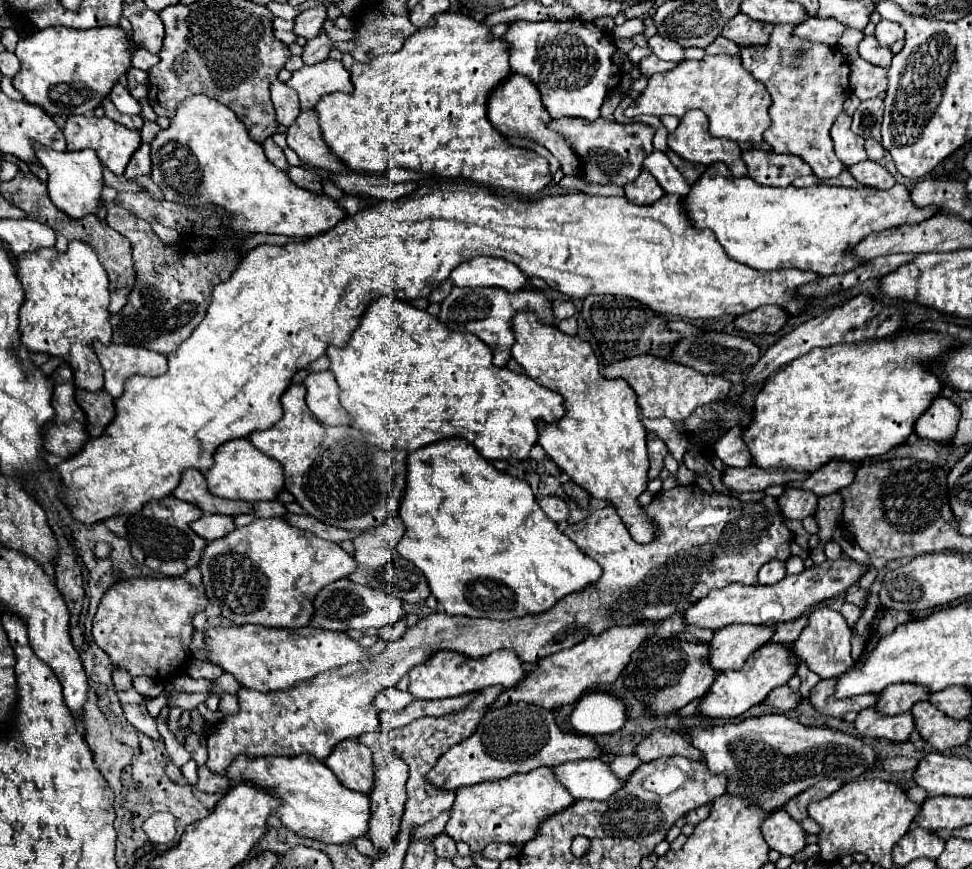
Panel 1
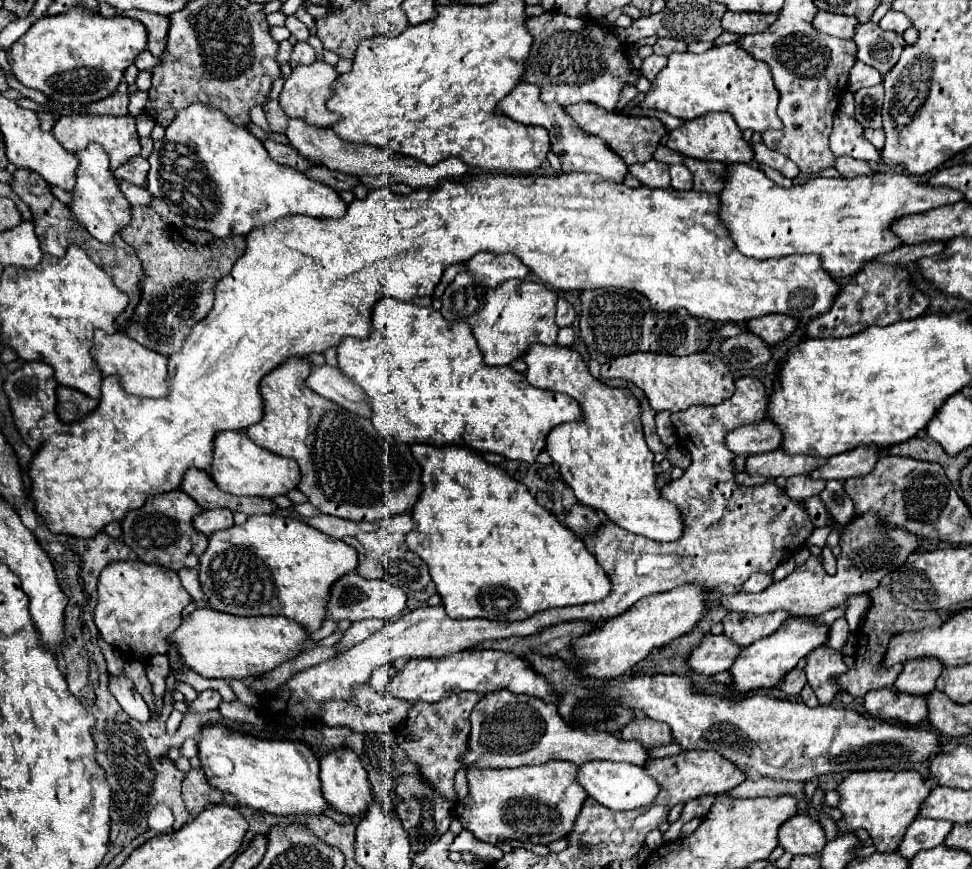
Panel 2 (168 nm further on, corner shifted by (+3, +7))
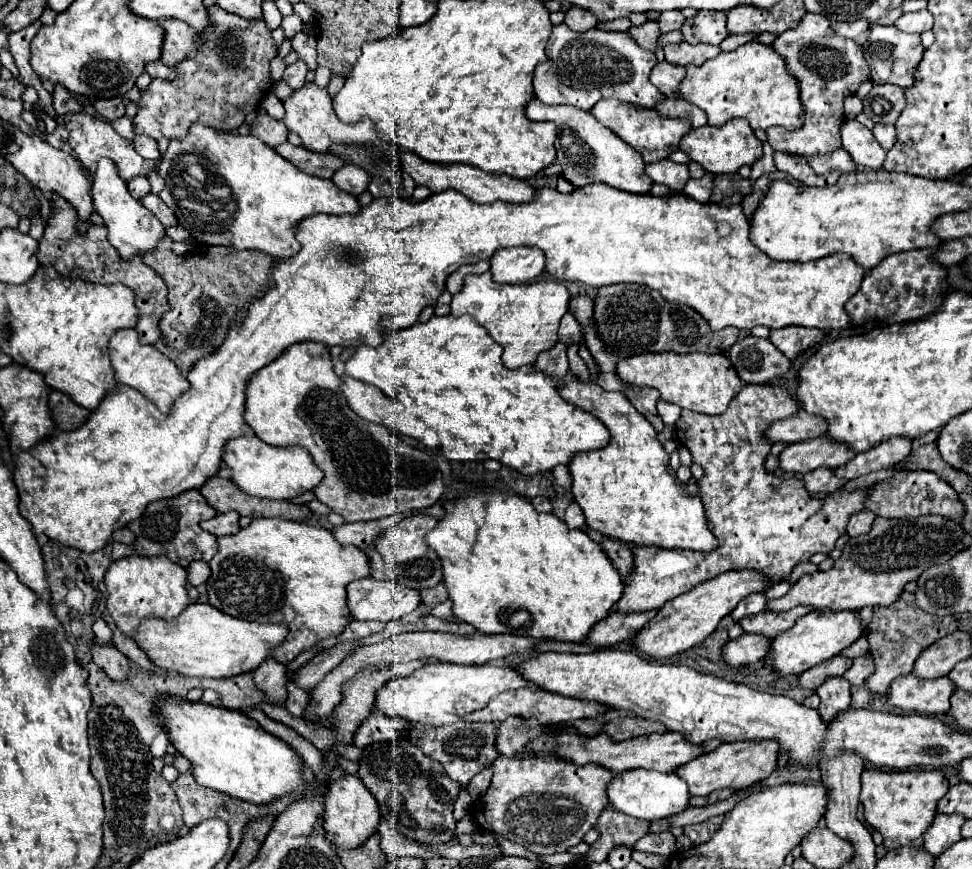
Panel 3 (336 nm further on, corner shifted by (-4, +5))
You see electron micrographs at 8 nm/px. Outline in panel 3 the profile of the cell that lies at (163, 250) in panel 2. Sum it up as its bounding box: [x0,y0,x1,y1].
[143,238,273,374]

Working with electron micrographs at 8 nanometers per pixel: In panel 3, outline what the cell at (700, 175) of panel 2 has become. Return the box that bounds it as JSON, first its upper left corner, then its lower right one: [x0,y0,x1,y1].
[711,174,753,202]

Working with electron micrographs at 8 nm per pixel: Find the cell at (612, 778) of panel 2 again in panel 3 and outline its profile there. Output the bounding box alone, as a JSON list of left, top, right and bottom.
[609,770,691,822]

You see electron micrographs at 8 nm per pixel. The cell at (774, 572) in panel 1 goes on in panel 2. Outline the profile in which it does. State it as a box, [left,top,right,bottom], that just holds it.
[742,572,772,592]

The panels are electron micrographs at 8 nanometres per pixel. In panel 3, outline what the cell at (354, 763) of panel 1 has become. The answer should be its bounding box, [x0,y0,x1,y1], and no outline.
[323,774,379,850]

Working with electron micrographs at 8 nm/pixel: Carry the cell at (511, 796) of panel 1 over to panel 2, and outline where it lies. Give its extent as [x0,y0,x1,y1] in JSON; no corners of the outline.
[454,760,588,844]

